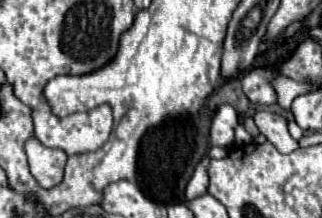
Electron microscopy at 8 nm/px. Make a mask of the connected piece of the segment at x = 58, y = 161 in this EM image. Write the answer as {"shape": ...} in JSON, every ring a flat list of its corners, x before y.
{"shape":[[31,136,25,144,25,152,31,174,43,188,53,188,63,180,63,168,67,162,67,154,63,150,45,148,37,138]]}

